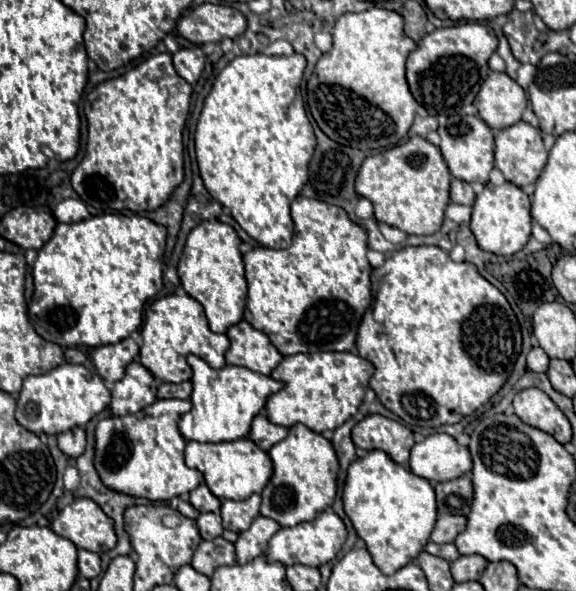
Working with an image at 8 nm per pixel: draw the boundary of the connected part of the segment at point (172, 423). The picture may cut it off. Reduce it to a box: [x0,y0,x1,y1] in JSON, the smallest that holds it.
[95,400,203,502]

